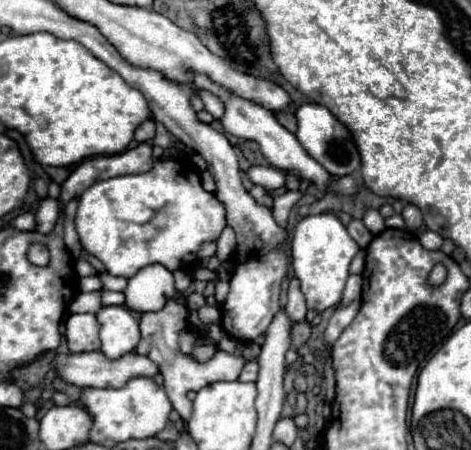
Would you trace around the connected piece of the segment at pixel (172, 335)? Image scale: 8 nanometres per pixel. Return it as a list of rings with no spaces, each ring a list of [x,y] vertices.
[[[169,300],[165,304],[165,308],[159,310],[159,312],[143,314],[139,326],[141,326],[141,336],[151,342],[149,358],[159,366],[159,372],[161,372],[161,376],[165,380],[163,382],[165,392],[167,392],[173,408],[181,414],[183,420],[189,420],[189,416],[191,416],[191,402],[187,398],[189,390],[201,390],[207,384],[221,382],[221,380],[237,380],[243,366],[247,362],[255,362],[255,358],[247,360],[243,356],[233,356],[233,354],[227,354],[223,350],[217,350],[215,356],[205,364],[195,362],[191,356],[181,356],[181,352],[179,352],[179,332],[187,326],[187,310],[185,310],[183,304],[179,304],[175,300]]]

